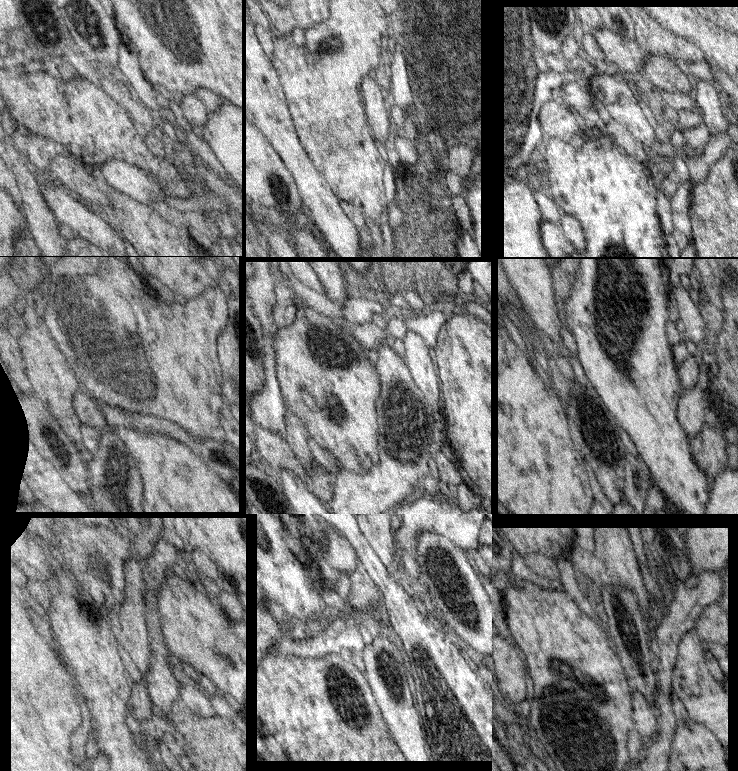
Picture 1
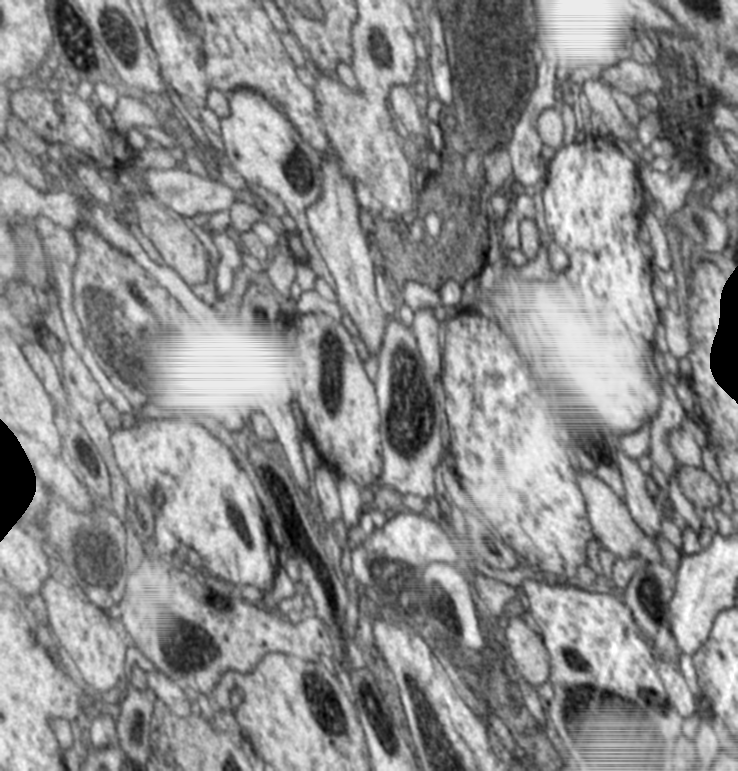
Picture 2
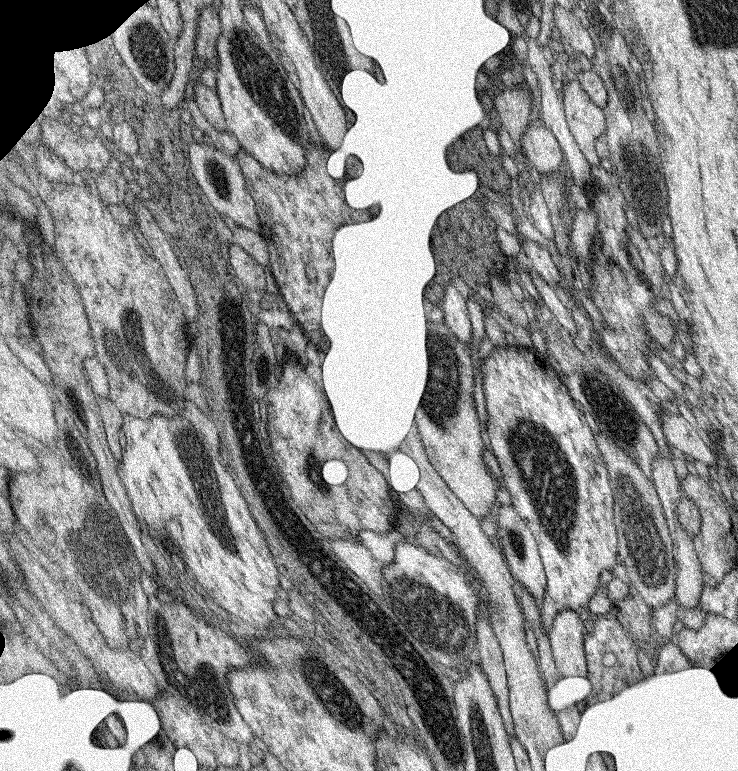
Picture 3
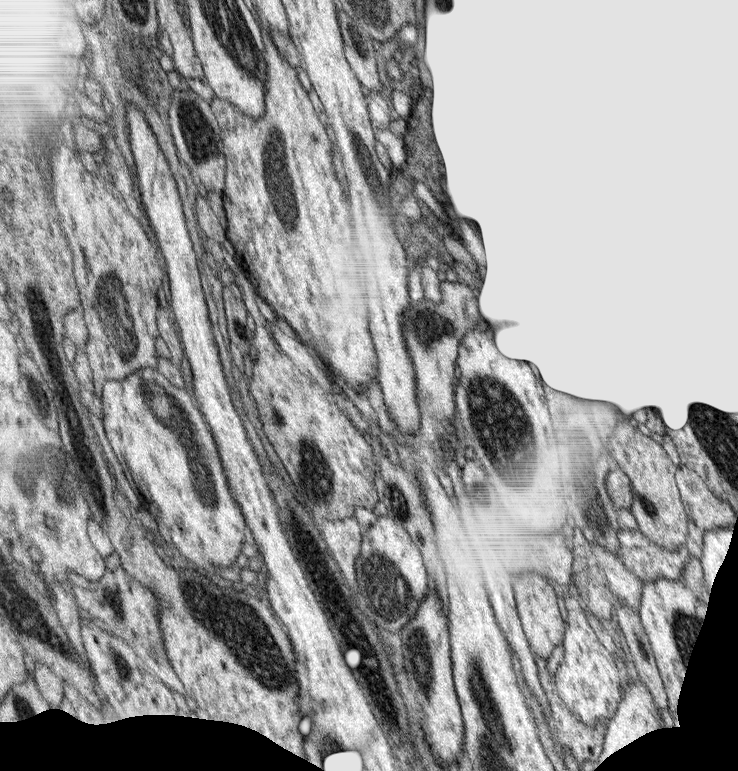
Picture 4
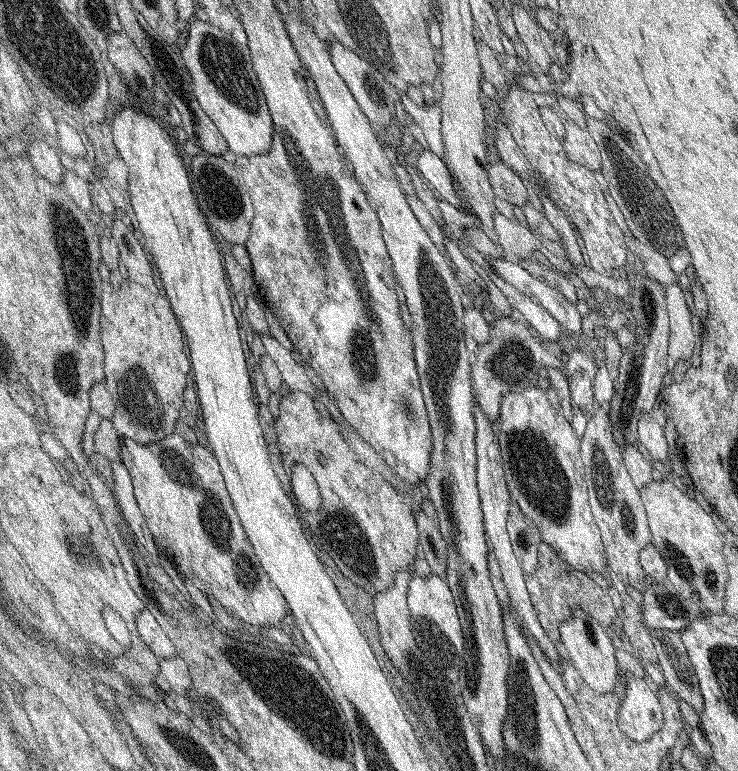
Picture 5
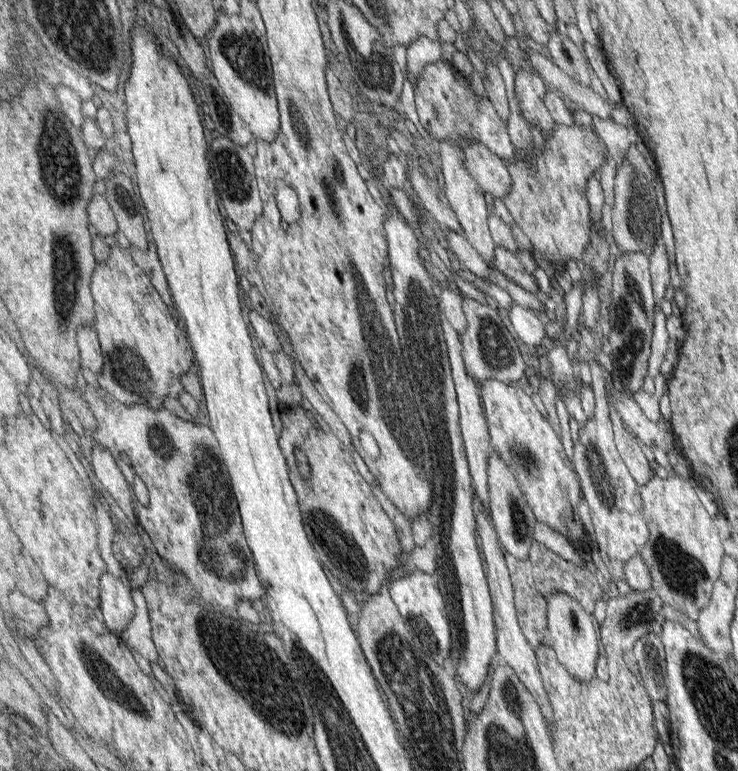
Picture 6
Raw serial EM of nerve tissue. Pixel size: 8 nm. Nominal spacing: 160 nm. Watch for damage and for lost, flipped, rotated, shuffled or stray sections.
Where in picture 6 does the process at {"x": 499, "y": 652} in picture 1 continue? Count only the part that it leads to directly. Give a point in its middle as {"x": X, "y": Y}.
{"x": 570, "y": 628}

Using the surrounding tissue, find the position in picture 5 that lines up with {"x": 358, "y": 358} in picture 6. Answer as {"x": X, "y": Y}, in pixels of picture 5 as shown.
{"x": 372, "y": 368}

